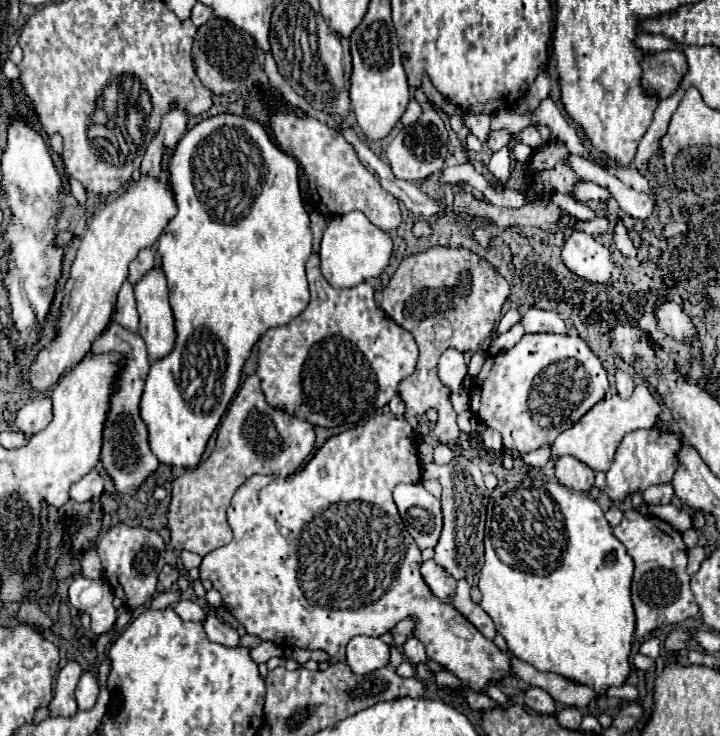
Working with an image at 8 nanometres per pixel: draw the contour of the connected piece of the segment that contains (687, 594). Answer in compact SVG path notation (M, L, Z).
M623 512L623 520L613 528L613 534L625 544L627 552L635 560L635 574L631 584L631 598L637 614L637 630L635 636L645 636L659 628L659 618L667 618L669 626L681 624L683 620L695 616L699 612L695 596L689 586L687 568L687 546L679 530L675 530L669 522L645 516L641 512Z

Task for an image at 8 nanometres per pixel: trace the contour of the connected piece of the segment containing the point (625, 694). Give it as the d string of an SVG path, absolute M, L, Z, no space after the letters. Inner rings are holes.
M625 684L621 688L609 688L607 696L619 696L625 701L635 701L639 698L639 692L635 686Z

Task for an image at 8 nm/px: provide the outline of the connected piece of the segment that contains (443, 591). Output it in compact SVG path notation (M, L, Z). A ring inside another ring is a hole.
M425 560L421 564L421 574L423 574L423 580L427 582L427 586L431 588L431 592L439 600L451 602L457 580L453 580L453 576L449 576L449 572L445 572L445 568L441 568L435 560Z

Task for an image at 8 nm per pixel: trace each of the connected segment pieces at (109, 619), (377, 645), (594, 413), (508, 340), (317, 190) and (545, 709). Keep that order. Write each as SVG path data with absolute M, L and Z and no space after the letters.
M77 578L69 586L69 602L91 614L93 634L105 634L117 620L113 608L113 592L105 578Z
M355 636L347 644L347 664L355 674L369 674L389 664L389 646L371 636Z
M647 382L639 384L633 396L627 400L621 400L617 394L607 394L575 426L557 436L557 440L551 444L551 458L557 460L561 456L573 456L595 472L607 472L609 464L613 462L617 444L623 440L623 436L639 428L653 428L655 420L659 418L659 412L661 406L657 404L657 398L653 396L653 390Z
M517 322L509 332L501 334L501 336L497 336L497 338L493 340L493 344L491 344L491 348L489 348L491 356L493 356L493 354L501 354L501 352L513 348L513 346L523 338L523 334L525 334L525 332L523 332L523 326L521 326L521 322Z
M277 114L271 118L271 128L277 144L291 156L297 158L303 172L309 178L309 188L321 200L321 210L325 216L341 216L351 210L361 210L377 228L385 232L393 232L401 224L399 200L385 192L375 176L357 160L357 152L353 146L341 136L341 132L321 124L309 116L293 116L293 114Z
M529 688L525 692L525 704L539 714L555 714L553 698L541 688Z

